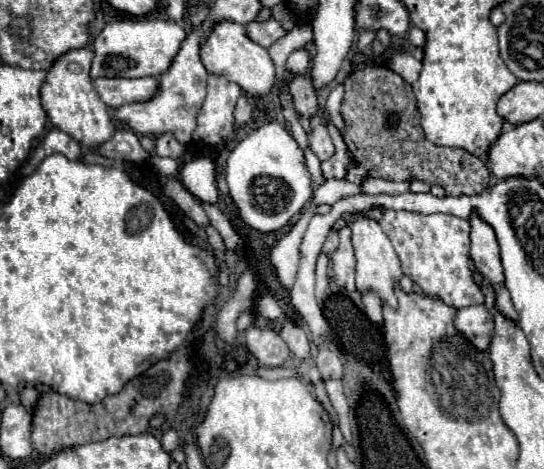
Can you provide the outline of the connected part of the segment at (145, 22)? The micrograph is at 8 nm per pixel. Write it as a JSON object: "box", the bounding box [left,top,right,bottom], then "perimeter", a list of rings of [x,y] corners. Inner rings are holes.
{"box":[91,19,185,79],"perimeter":[[[123,19],[105,25],[105,29],[93,41],[93,63],[91,63],[91,79],[97,77],[157,77],[161,75],[177,55],[181,41],[185,39],[185,29],[179,23],[163,21],[163,19]]]}

